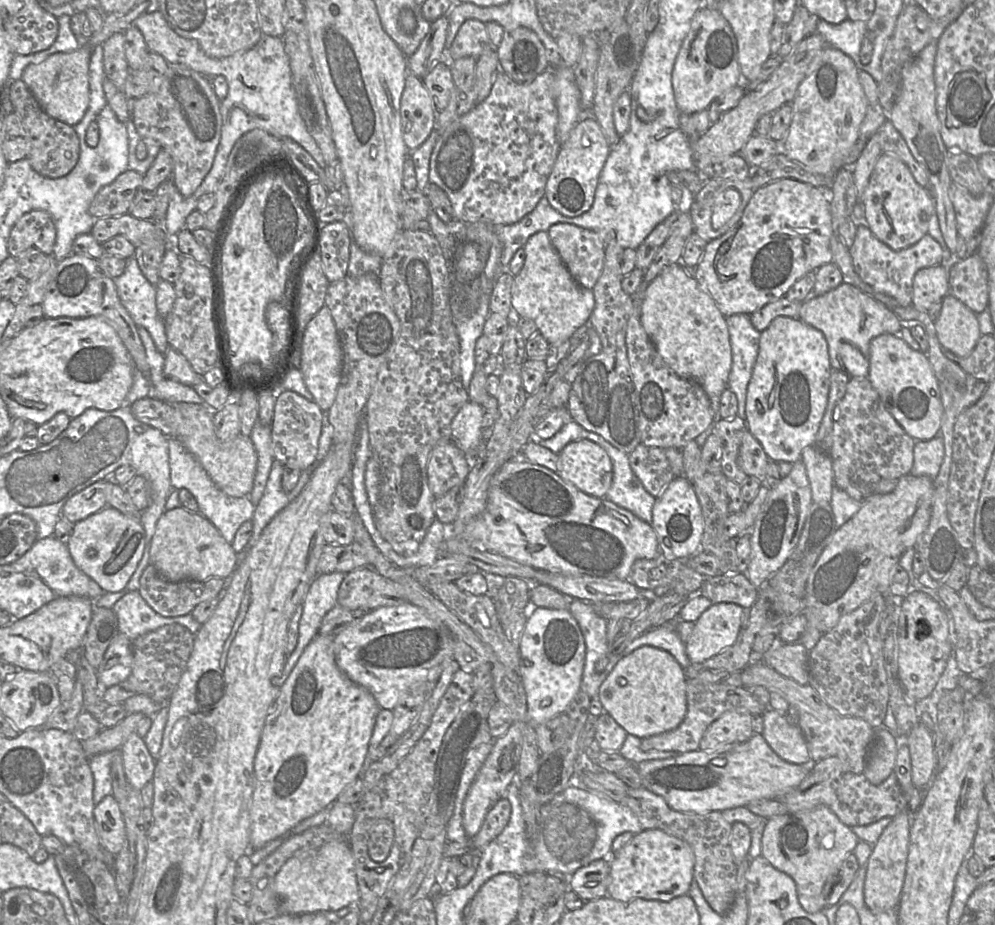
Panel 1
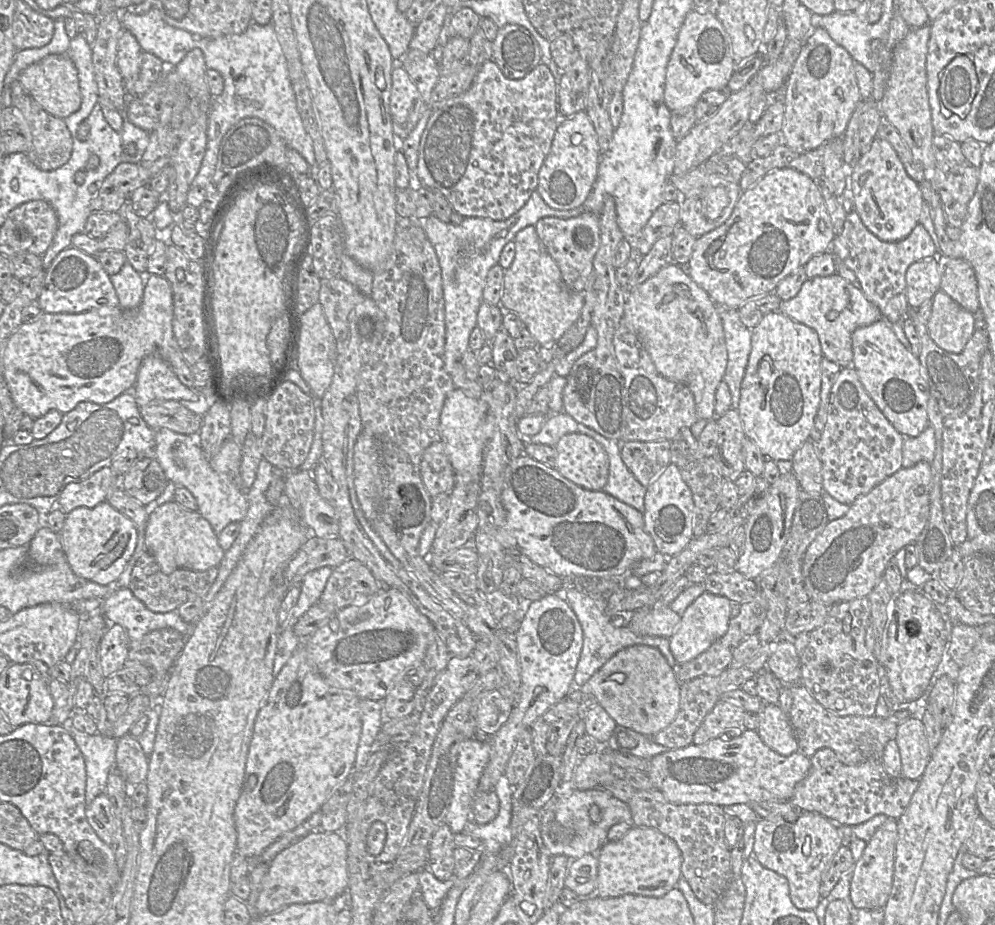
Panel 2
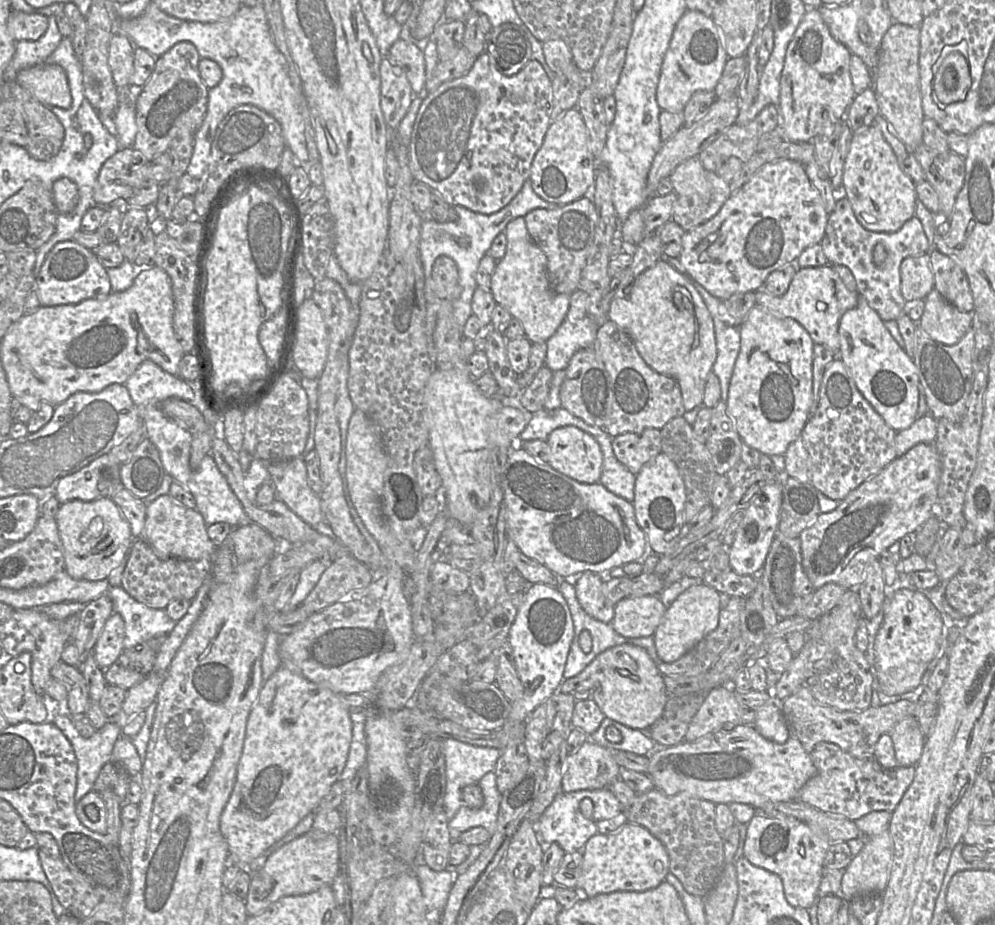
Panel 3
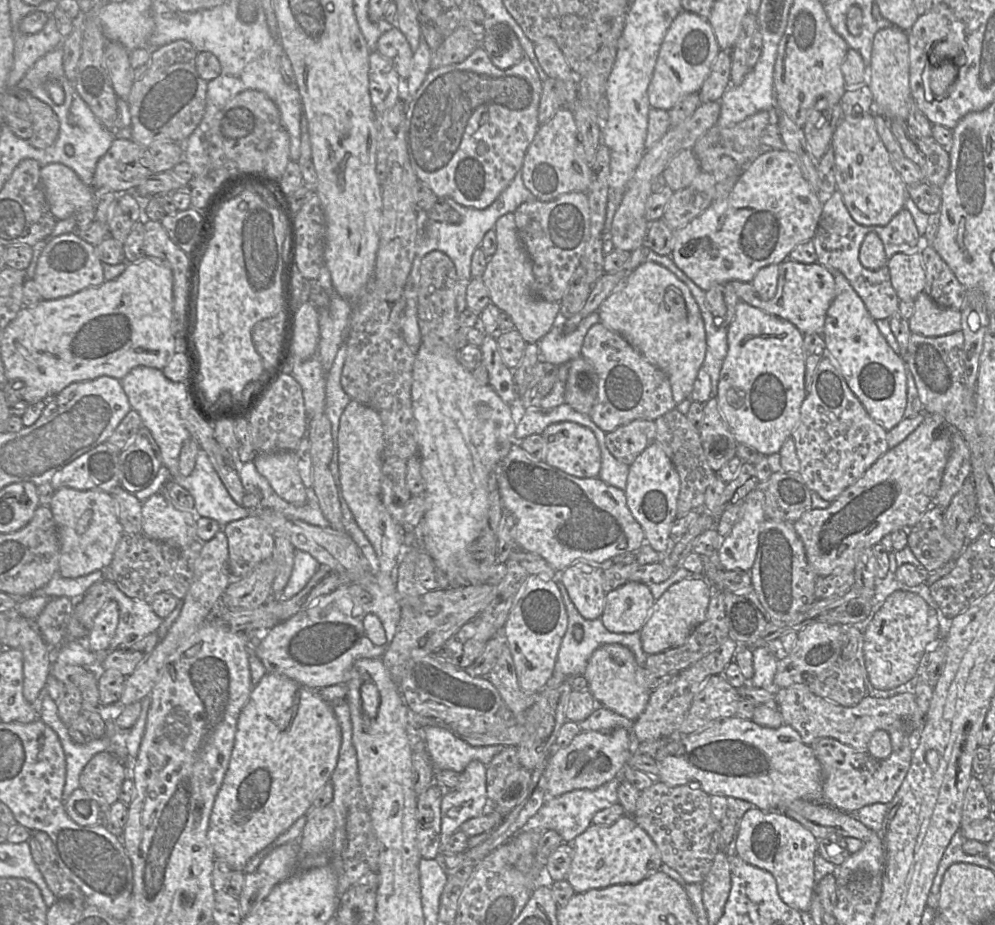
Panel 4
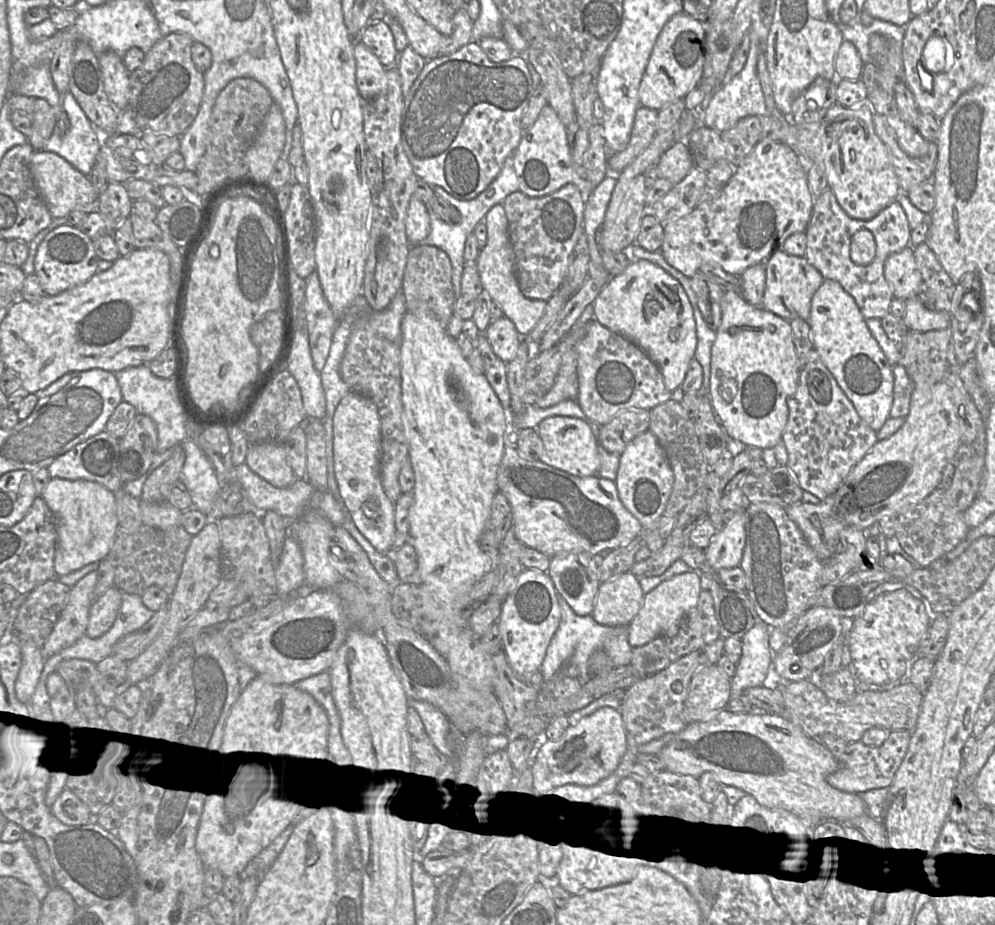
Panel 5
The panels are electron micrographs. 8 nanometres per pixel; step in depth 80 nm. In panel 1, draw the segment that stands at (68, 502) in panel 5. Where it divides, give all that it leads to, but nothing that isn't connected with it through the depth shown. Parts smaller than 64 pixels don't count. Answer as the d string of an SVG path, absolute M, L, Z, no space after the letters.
M107 505L99 512L74 523L66 545L75 565L105 592L120 592L125 590L144 555L145 530L139 519Z

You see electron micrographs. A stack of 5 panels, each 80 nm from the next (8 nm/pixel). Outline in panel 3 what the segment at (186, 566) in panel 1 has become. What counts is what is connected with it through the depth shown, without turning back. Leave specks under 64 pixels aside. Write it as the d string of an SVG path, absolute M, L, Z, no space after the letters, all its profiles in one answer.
M162 495L146 506L145 526L141 538L161 559L213 558L217 548L207 534L207 526L196 509L186 508L169 495Z

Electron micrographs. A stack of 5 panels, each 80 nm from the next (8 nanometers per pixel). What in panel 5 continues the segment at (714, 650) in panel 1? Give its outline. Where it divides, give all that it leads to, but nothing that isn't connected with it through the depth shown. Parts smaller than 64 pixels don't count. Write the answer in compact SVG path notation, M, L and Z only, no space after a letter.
M693 572L681 573L659 583L644 595L638 614L628 625L629 644L639 647L658 636L675 636L685 615L696 607L701 590L701 579Z

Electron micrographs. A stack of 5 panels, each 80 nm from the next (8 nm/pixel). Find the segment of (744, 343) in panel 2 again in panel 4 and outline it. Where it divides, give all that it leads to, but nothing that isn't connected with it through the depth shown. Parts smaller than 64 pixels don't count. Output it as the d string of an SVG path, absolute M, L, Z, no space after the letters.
M650 251L647 252L646 259L656 262L674 273L688 286L696 300L706 333L707 349L703 366L711 378L711 396L716 397L721 368L728 352L728 327L715 325L715 318L706 304L706 292L680 270L670 256L659 255Z

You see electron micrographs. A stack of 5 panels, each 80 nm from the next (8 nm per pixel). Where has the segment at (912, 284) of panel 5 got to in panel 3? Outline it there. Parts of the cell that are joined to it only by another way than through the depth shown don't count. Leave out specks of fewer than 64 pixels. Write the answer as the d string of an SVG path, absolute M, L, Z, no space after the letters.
M929 252L905 258L900 266L901 293L906 301L925 299L934 289Z

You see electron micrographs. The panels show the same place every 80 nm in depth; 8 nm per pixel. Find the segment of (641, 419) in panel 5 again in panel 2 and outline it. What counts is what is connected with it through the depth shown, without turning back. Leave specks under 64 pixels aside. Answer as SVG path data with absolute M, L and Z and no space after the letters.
M626 441L620 443L620 455L627 468L646 488L671 463L670 442Z

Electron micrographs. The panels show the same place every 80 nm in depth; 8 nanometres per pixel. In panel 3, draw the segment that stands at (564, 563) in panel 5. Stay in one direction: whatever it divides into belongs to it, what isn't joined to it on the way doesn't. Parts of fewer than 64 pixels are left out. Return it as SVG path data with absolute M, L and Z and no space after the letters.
M585 571L581 573L574 587L577 600L587 614L601 622L611 623L614 617L614 603L607 598L603 588L604 583L597 573Z

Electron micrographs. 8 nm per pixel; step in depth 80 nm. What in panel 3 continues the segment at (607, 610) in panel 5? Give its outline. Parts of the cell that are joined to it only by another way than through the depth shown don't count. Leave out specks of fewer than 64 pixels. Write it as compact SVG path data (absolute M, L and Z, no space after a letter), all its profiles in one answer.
M656 595L624 598L614 606L613 629L626 638L653 636L666 607Z

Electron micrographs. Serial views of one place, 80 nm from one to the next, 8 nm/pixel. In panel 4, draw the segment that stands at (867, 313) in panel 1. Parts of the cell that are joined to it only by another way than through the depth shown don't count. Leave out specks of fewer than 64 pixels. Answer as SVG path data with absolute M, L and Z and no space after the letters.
M790 258L778 264L777 292L772 299L763 299L751 283L733 280L727 283L744 302L771 315L787 320L803 334L822 335L827 310L835 296L835 280L831 271L819 263L804 264Z

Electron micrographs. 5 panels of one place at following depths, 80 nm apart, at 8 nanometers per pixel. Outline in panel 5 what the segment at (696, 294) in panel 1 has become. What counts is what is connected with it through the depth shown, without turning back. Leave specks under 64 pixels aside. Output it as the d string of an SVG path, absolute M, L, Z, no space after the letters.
M647 260L631 261L622 273L610 277L592 305L594 320L640 347L659 367L665 386L670 392L681 387L689 364L695 359L697 335L693 307L677 279Z

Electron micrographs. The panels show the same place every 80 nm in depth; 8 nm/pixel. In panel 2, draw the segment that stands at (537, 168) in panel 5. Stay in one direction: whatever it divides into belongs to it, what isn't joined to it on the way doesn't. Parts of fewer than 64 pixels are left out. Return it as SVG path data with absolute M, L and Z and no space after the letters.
M586 111L562 117L550 152L539 170L536 192L557 210L572 210L581 206L596 183L601 155L597 133Z

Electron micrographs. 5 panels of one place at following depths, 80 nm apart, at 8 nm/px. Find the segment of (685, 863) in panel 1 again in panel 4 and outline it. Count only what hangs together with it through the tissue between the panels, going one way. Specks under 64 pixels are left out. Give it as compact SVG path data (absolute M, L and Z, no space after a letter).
M629 815L609 826L591 824L571 843L573 850L566 881L575 892L605 888L616 884L637 884L661 870L661 853L651 837Z

